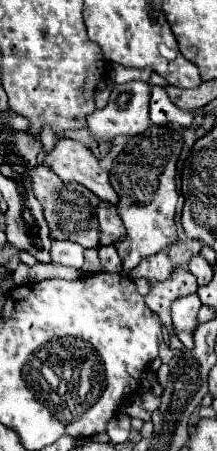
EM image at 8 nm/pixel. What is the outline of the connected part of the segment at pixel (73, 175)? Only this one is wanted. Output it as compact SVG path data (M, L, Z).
M59 139L55 149L45 157L45 165L49 165L63 181L77 181L99 199L113 205L119 203L119 195L109 183L109 173L85 145L71 139Z

